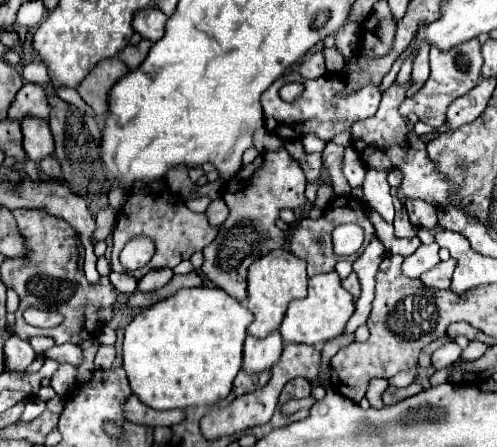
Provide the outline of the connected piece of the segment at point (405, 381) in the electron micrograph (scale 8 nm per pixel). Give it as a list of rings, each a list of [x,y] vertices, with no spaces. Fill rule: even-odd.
[[[417,369],[397,373],[395,377],[391,377],[391,379],[389,379],[389,385],[393,385],[393,387],[407,387],[407,385],[413,381],[413,377],[415,377],[415,375],[417,375]]]

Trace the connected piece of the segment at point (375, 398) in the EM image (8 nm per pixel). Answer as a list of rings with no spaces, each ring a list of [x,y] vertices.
[[[372,379],[370,381],[365,397],[368,399],[372,407],[379,409],[384,406],[384,403],[382,402],[382,394],[385,389],[387,389],[386,379]]]

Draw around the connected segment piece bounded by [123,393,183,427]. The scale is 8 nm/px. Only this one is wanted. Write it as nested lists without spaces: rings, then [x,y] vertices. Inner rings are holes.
[[[133,393],[123,403],[123,415],[129,423],[139,423],[139,425],[149,425],[149,427],[157,427],[157,425],[171,427],[183,419],[183,411],[179,409],[155,411],[151,407],[145,407]]]

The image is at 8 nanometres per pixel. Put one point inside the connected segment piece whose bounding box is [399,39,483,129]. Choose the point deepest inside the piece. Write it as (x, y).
(454, 73)

